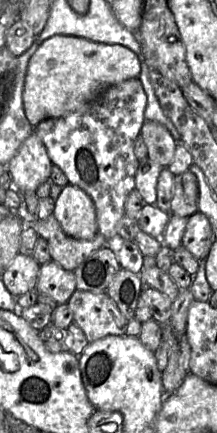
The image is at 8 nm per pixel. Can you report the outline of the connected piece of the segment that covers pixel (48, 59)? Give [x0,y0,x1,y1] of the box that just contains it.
[23,35,140,127]

